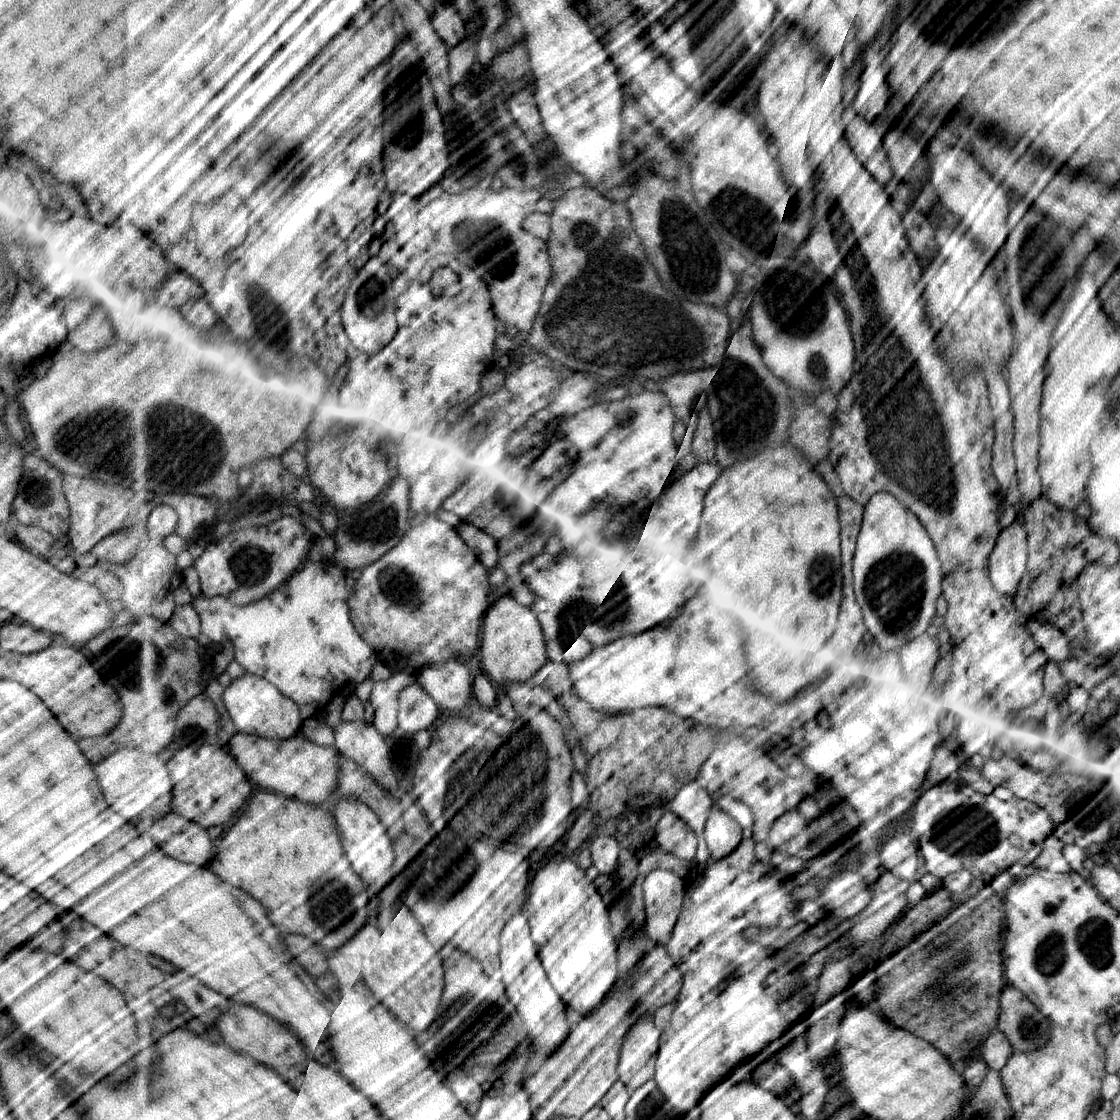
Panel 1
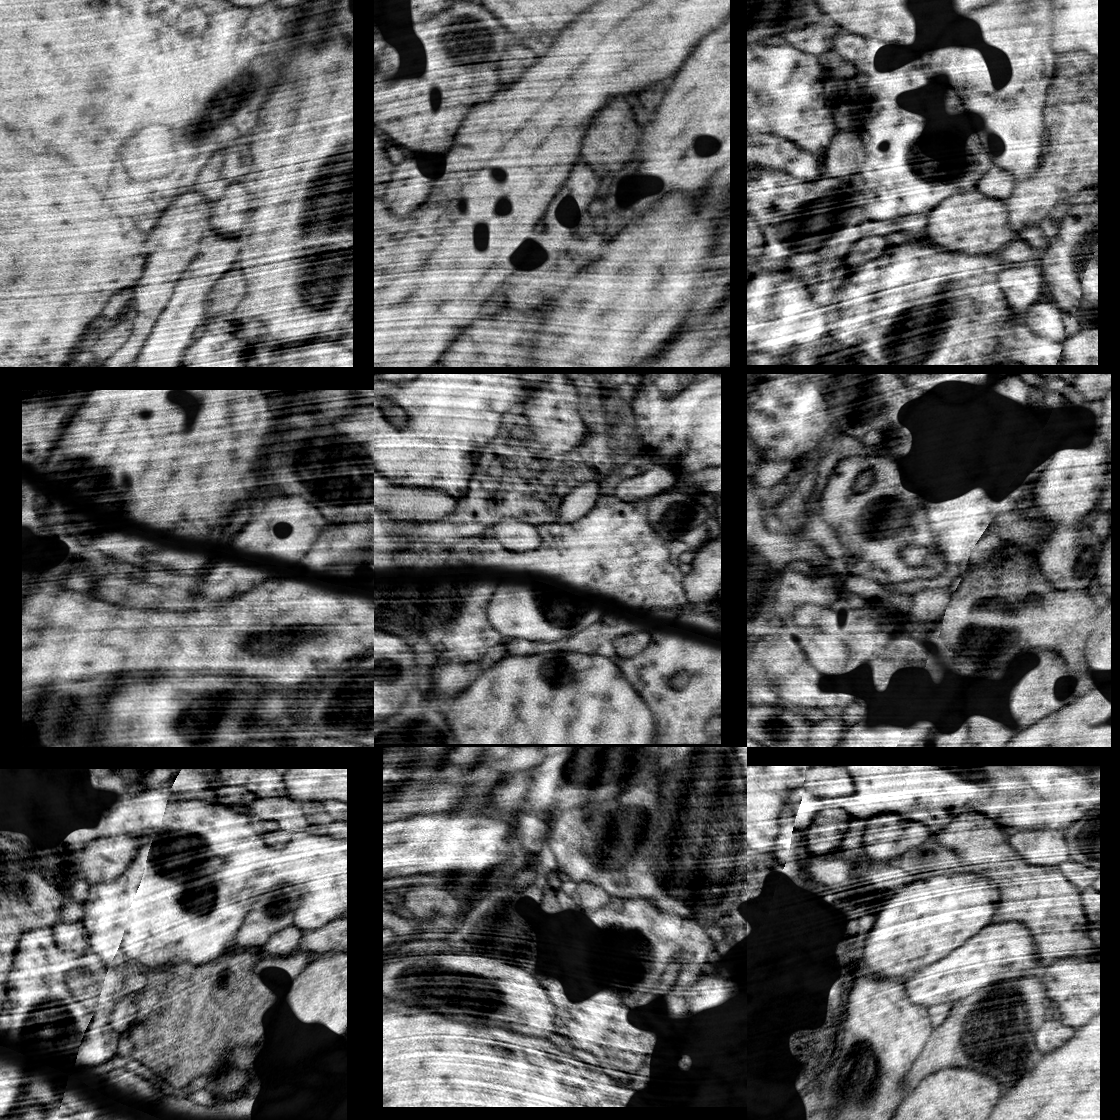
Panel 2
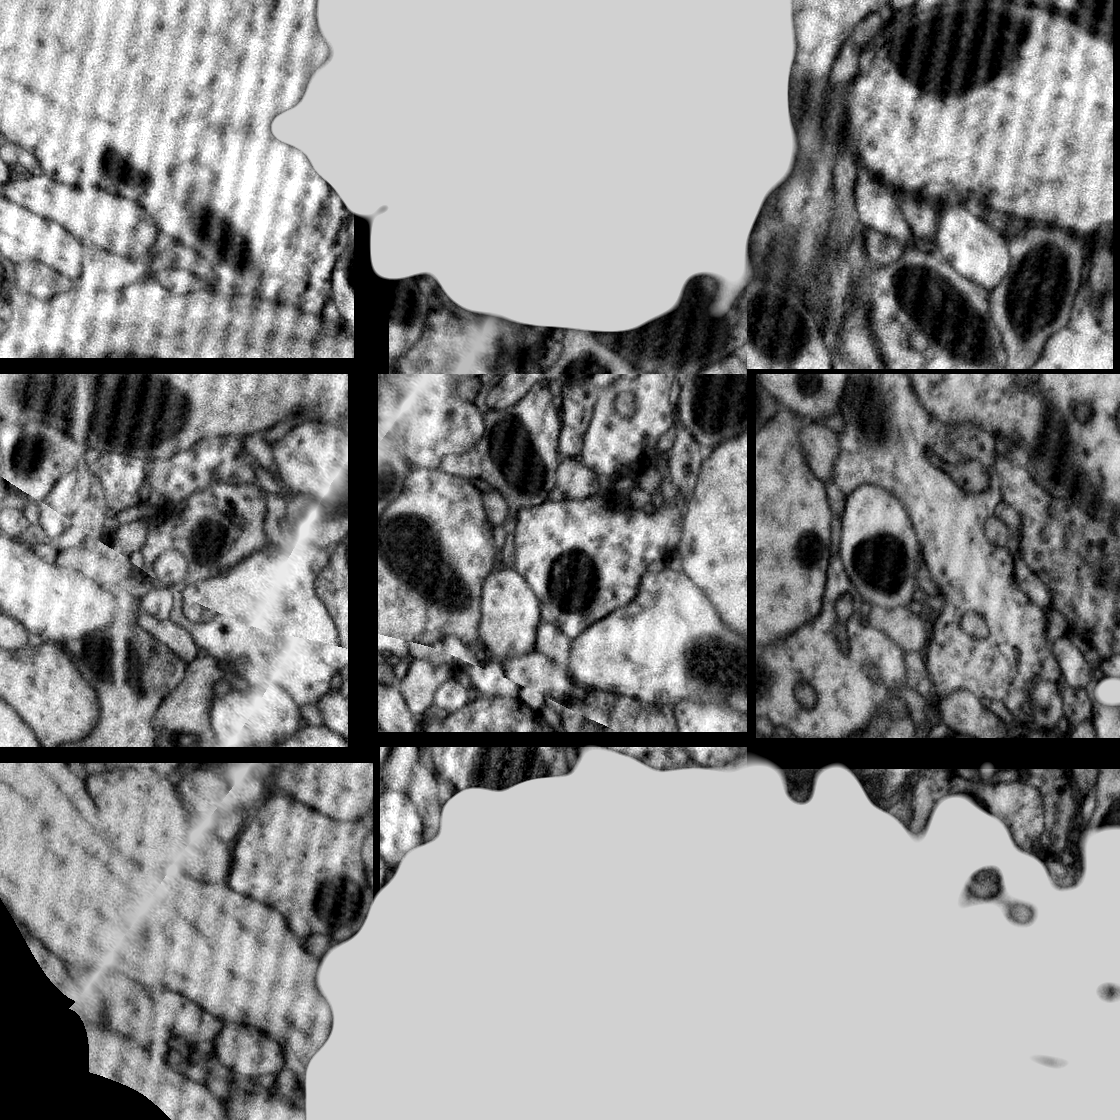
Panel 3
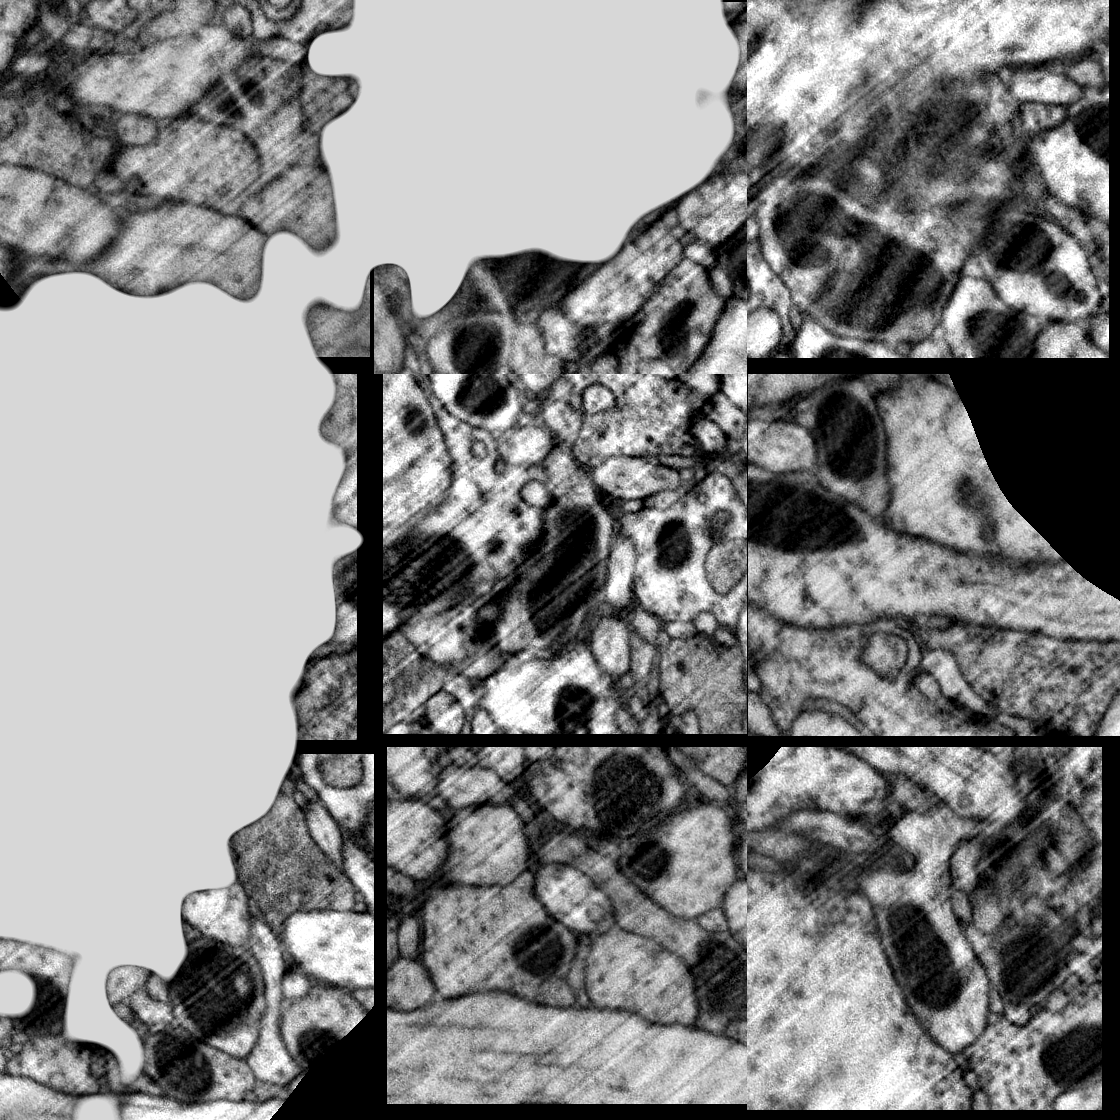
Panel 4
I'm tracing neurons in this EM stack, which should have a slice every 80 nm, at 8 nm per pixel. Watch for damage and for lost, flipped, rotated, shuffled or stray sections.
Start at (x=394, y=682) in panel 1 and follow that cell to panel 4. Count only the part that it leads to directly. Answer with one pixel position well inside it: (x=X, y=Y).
(x=504, y=753)

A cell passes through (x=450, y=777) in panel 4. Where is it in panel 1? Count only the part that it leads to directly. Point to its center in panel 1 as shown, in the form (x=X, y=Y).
(x=364, y=743)

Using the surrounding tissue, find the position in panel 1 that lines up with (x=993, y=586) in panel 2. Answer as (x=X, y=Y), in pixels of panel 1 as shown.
(x=175, y=658)

